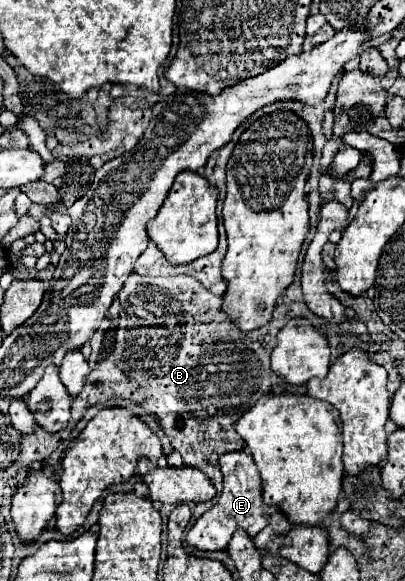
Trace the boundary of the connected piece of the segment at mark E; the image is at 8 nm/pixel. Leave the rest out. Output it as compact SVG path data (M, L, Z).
M246 450L226 452L224 456L220 456L220 468L224 474L224 490L220 494L220 500L208 512L204 512L194 522L194 526L188 530L186 542L190 546L204 550L204 552L206 550L222 550L228 546L228 542L238 526L244 528L250 536L254 536L268 524L274 524L278 528L278 534L286 534L292 528L292 524L288 522L288 518L284 516L284 512L280 508L264 504L260 474L256 470L252 456Z

